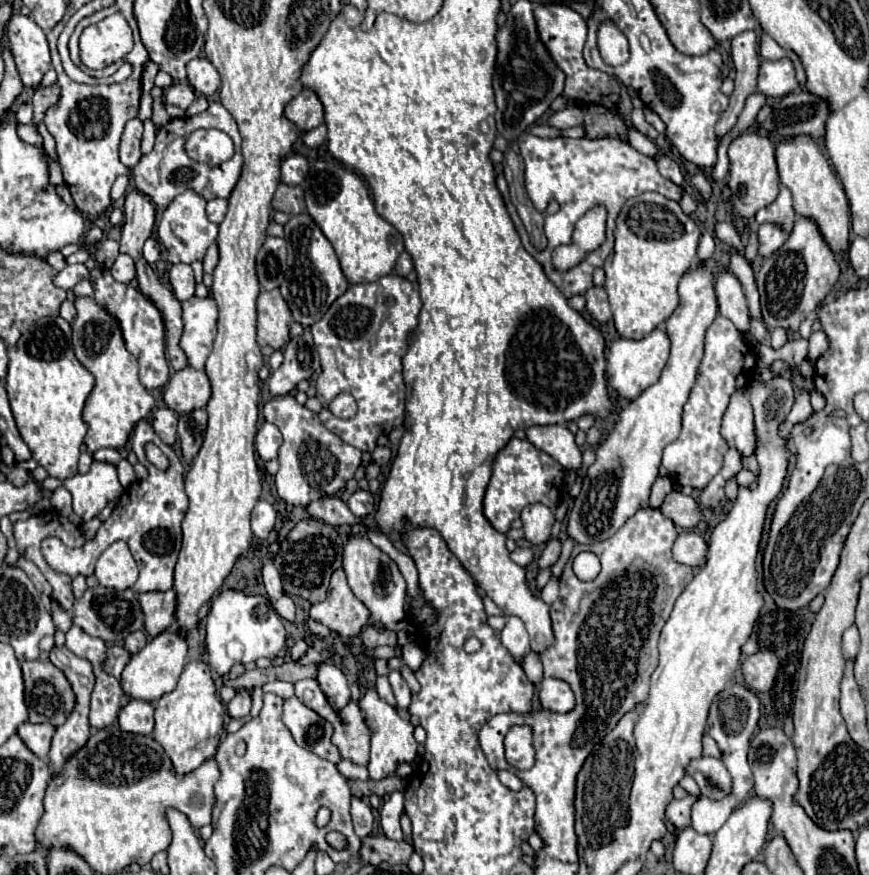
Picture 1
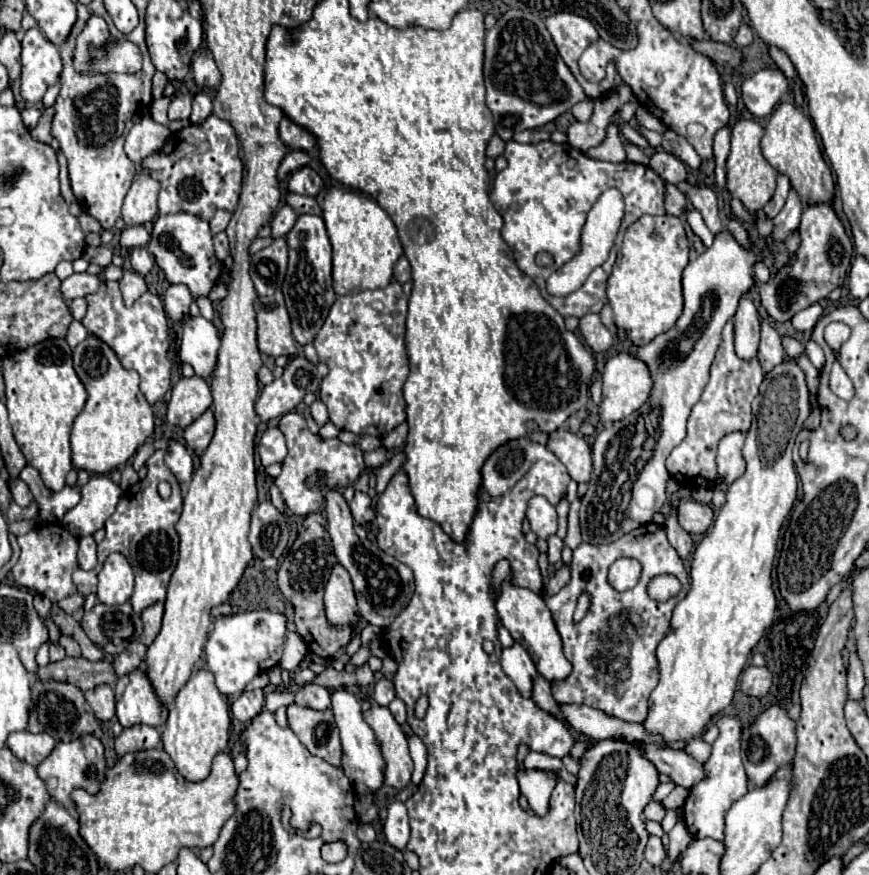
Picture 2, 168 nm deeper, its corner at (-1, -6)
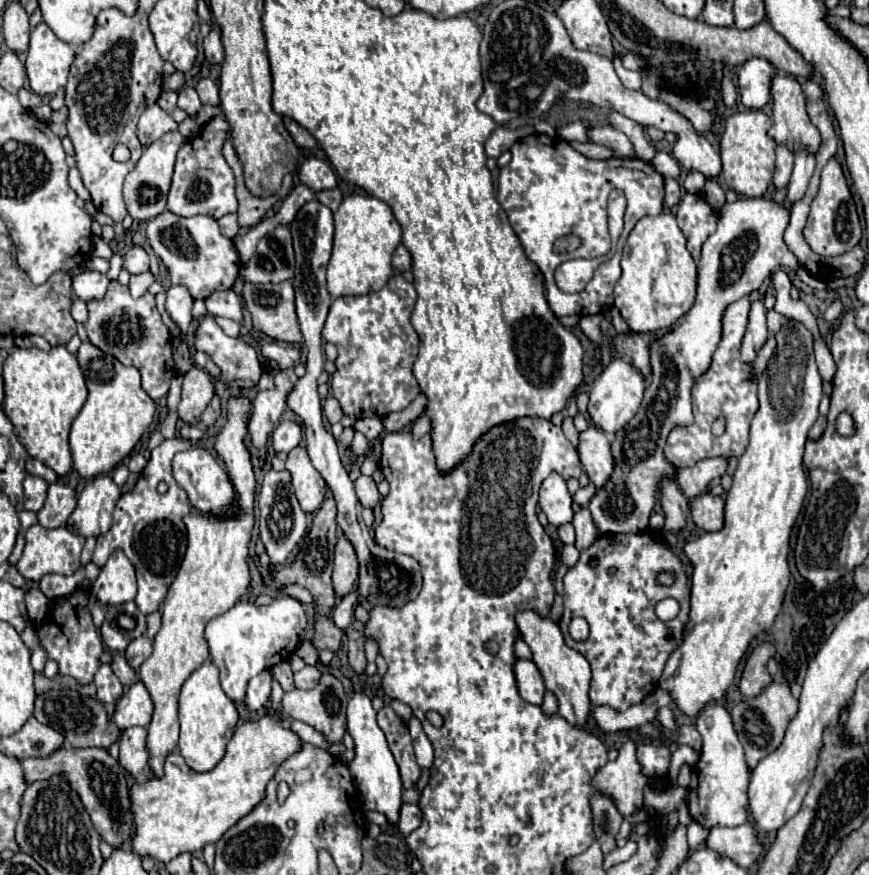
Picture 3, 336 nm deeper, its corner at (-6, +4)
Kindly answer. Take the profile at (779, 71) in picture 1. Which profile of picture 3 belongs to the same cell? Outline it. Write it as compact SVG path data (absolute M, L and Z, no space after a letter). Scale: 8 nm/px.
M763 58L747 60L739 70L739 96L743 106L761 110L771 96L773 66Z

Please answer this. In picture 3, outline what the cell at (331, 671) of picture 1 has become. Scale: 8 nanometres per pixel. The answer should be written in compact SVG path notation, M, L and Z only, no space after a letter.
M352 692L349 706L347 706L347 730L355 740L355 760L349 764L349 770L353 774L355 788L359 790L363 806L375 806L377 812L387 816L389 824L395 824L401 810L401 778L399 768L395 764L395 758L391 750L387 748L385 734L377 726L377 712L373 710L372 701L364 693Z

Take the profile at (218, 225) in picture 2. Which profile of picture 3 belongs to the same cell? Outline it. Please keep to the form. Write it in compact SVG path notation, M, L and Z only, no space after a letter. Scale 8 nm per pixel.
M227 214L223 218L219 218L219 226L221 226L221 234L227 238L237 236L239 232L239 224L237 224L237 216L235 214Z

